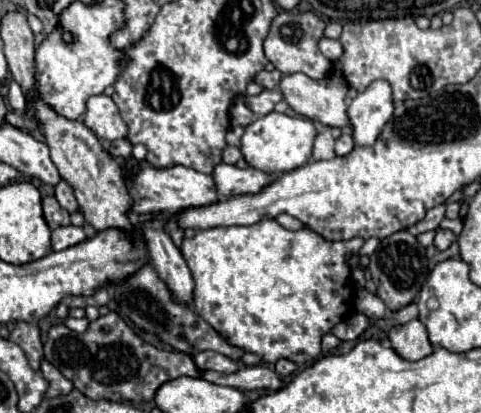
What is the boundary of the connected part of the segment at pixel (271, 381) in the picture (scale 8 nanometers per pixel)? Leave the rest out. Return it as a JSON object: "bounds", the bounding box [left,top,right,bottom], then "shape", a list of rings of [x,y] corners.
{"bounds":[199,365,283,391],"shape":[[[255,365],[255,367],[241,367],[237,373],[221,375],[217,371],[201,371],[199,373],[205,381],[217,383],[217,385],[229,385],[235,389],[273,389],[277,391],[283,387],[279,381],[279,375],[267,367],[267,365]]]}

